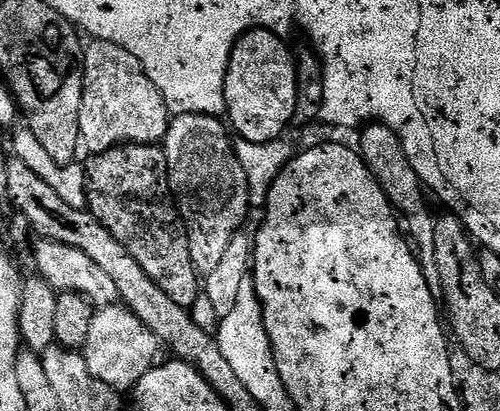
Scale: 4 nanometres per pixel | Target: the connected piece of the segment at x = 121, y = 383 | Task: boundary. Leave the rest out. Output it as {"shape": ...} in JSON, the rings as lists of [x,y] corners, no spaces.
{"shape":[[[114,305],[102,307],[94,314],[83,354],[88,368],[95,377],[99,377],[99,381],[111,385],[119,393],[125,393],[136,387],[150,367],[158,362],[157,350],[159,344],[155,333],[128,307]]]}

